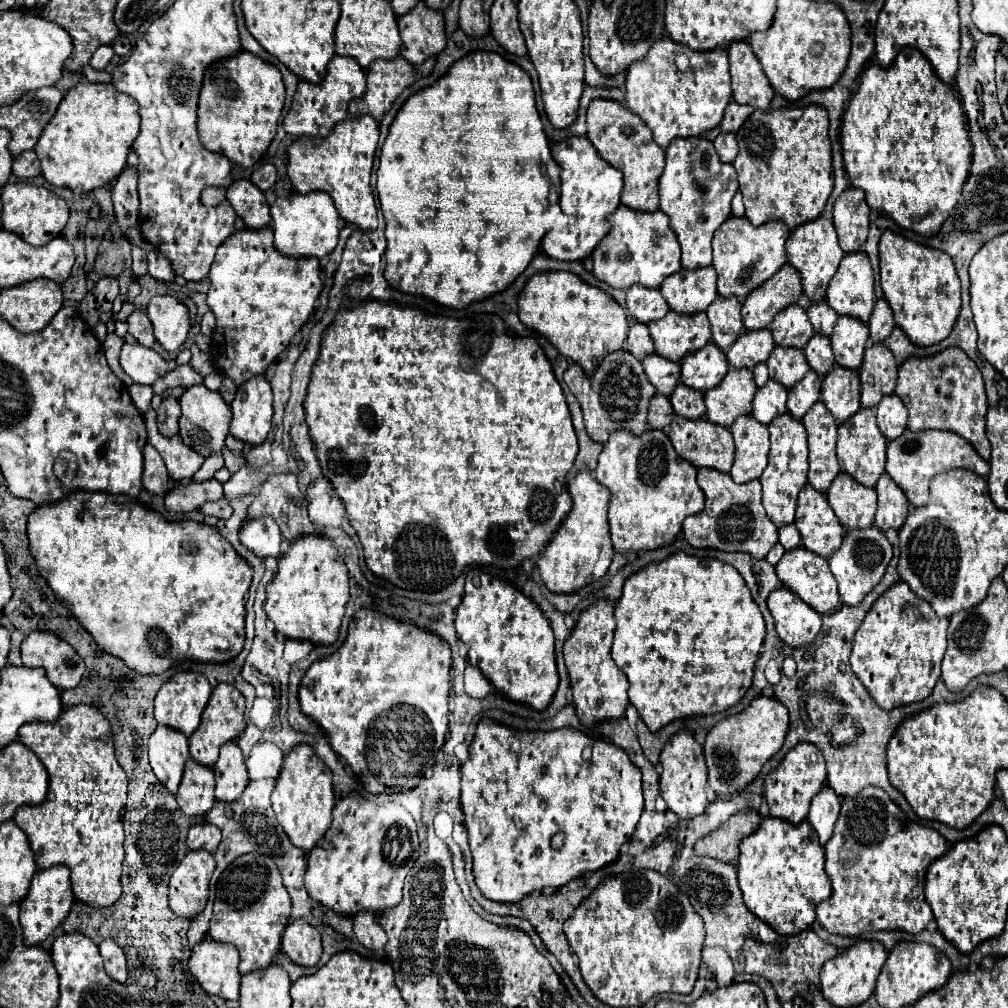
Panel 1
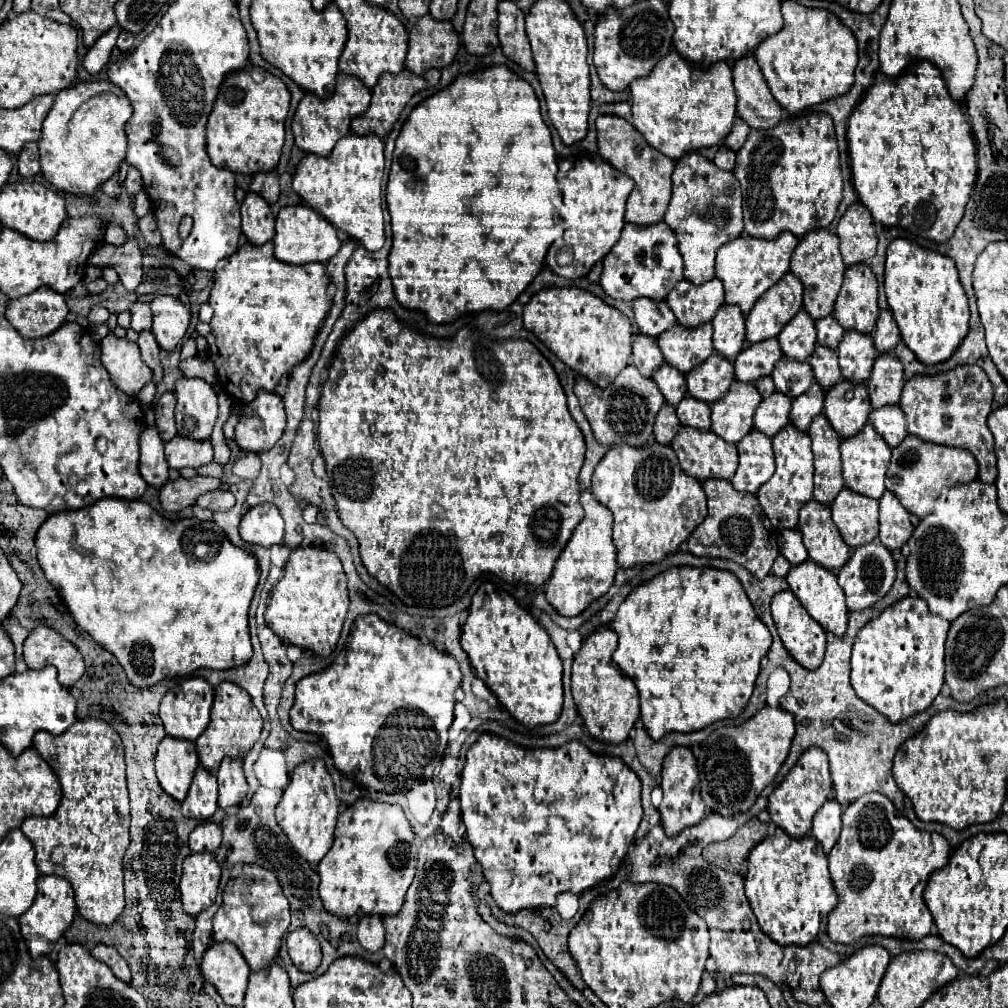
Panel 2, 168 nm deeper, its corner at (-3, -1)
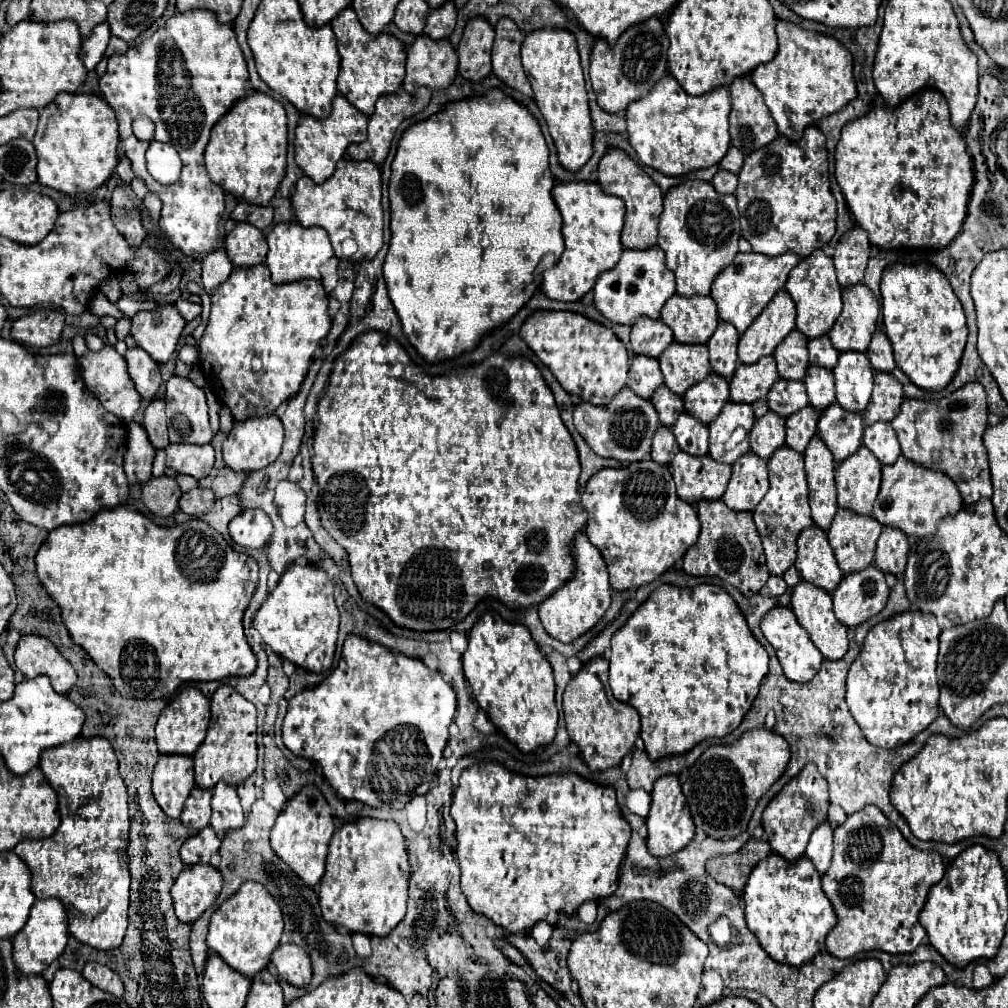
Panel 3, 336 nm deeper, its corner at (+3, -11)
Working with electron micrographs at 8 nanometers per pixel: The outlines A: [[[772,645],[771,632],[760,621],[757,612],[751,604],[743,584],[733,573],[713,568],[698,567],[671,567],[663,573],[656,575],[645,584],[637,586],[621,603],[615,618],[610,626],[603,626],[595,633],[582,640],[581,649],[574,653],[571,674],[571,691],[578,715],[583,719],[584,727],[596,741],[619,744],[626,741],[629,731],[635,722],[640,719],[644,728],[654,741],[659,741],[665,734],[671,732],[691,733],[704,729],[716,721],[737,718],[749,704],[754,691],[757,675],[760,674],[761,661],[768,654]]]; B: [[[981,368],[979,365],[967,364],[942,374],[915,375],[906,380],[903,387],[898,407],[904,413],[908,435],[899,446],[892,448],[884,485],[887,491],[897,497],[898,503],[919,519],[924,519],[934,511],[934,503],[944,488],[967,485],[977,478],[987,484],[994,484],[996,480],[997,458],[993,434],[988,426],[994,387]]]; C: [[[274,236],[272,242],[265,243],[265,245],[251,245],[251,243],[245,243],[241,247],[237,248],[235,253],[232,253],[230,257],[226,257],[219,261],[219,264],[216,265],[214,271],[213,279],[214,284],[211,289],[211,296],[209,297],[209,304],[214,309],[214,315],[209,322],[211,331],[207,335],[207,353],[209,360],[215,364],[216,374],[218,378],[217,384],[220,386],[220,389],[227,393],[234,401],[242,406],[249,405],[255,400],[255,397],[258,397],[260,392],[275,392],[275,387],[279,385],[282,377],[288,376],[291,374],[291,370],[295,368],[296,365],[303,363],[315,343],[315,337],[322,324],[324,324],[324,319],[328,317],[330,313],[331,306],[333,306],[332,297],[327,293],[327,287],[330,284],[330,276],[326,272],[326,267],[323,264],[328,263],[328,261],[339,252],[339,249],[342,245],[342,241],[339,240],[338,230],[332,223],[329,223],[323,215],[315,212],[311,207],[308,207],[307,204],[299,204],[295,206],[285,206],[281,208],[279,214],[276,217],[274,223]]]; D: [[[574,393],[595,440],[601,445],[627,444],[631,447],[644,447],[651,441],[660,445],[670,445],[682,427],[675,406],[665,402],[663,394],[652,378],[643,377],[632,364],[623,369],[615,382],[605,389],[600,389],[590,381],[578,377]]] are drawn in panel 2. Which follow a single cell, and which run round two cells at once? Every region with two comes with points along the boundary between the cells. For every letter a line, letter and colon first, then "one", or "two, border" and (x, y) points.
A: two, border (610, 626), (617, 635), (617, 646), (612, 652), (611, 658), (637, 689), (640, 718)
B: two, border (908, 434), (910, 433), (929, 442), (964, 448), (976, 461), (978, 477)
C: two, border (272, 241), (273, 254), (278, 260), (293, 265), (309, 262), (322, 264)
D: two, border (665, 402), (656, 413), (652, 440)

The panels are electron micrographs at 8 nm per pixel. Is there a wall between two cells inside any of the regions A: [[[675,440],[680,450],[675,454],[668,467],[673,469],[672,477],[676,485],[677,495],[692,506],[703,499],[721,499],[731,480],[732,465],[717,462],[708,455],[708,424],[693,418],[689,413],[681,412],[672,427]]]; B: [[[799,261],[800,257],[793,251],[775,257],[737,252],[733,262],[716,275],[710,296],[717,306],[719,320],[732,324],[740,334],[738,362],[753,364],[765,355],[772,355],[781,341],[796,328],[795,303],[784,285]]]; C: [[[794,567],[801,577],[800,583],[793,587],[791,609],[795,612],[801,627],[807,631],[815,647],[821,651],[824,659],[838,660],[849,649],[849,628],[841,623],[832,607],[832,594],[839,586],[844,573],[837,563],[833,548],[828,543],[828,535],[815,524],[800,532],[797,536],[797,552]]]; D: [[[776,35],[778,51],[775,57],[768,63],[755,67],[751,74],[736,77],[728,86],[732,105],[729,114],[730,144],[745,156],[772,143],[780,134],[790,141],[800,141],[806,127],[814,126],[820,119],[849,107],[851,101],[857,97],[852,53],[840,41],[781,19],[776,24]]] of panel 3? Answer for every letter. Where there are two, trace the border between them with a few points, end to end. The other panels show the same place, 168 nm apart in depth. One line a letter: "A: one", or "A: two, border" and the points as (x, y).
A: two, border (680, 450), (685, 450), (695, 455), (707, 454)
B: two, border (783, 288), (768, 301), (740, 334)
C: two, border (801, 580), (812, 582), (830, 593)
D: two, border (749, 75), (750, 80), (760, 92), (779, 134)

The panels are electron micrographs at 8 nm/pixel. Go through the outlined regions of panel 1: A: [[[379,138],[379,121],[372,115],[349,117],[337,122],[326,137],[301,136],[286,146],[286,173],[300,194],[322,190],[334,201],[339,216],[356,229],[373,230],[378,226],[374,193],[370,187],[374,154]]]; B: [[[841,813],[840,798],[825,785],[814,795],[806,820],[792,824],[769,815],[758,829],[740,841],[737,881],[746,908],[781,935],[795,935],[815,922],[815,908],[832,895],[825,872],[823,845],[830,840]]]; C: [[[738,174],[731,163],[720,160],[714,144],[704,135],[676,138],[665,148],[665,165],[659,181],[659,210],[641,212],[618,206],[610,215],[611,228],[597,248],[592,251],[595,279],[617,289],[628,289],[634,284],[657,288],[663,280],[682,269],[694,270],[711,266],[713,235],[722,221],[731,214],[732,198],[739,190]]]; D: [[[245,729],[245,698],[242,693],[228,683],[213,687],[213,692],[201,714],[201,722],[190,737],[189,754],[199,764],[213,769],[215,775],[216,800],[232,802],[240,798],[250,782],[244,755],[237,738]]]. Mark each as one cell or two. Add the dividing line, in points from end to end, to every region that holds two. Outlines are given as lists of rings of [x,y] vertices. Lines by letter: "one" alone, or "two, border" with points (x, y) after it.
A: one
B: two, border (806, 819), (814, 832), (822, 845)
C: two, border (659, 210), (661, 209), (669, 218), (671, 230), (677, 238), (682, 268)
D: two, border (236, 740), (230, 739), (218, 750), (217, 759), (212, 765), (213, 768)

